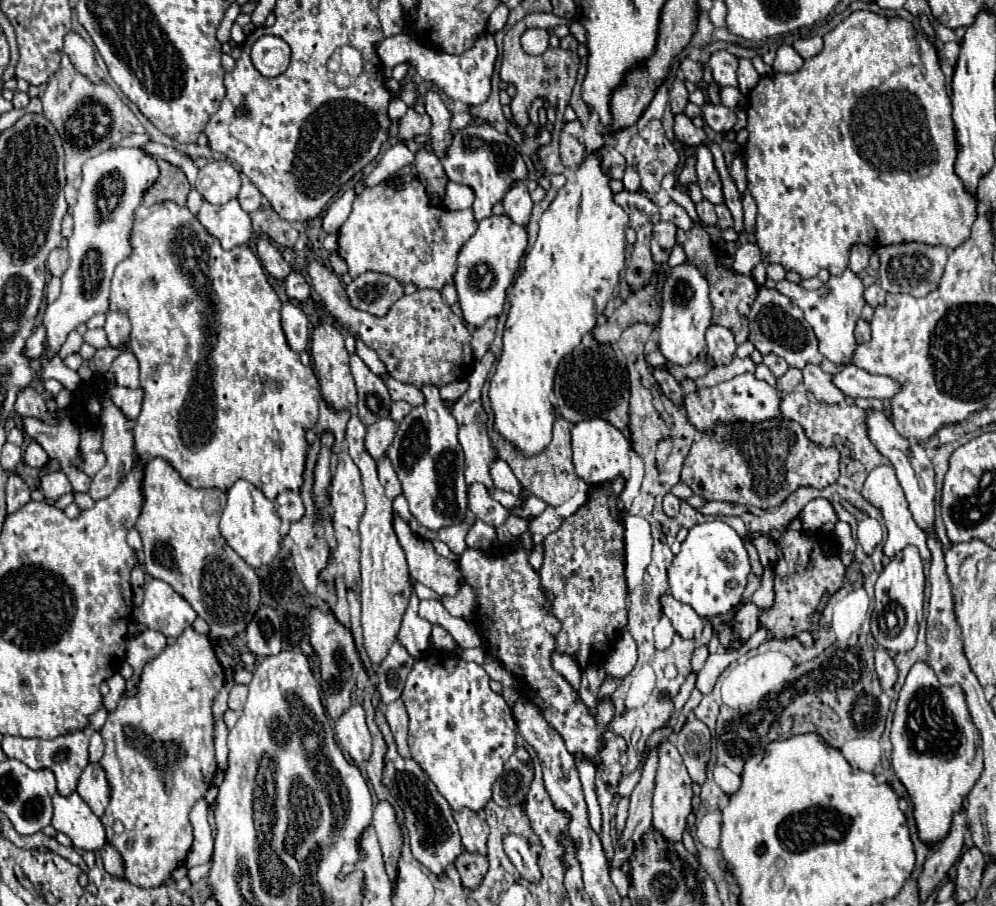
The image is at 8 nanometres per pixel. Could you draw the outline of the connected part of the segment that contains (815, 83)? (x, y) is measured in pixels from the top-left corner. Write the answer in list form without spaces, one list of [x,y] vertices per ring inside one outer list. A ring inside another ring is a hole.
[[[854,11],[844,19],[834,31],[824,35],[824,51],[804,63],[796,73],[770,73],[764,75],[758,85],[748,95],[748,143],[744,151],[746,171],[748,171],[748,191],[758,205],[756,219],[756,245],[762,251],[764,263],[778,263],[786,271],[796,271],[802,279],[816,277],[820,269],[828,269],[830,275],[840,275],[848,267],[850,249],[856,243],[868,245],[872,249],[894,243],[928,243],[954,249],[970,237],[972,223],[976,219],[976,197],[964,189],[964,183],[954,173],[956,161],[956,141],[952,123],[952,103],[946,93],[944,73],[940,69],[936,47],[918,33],[912,23],[894,17],[886,19],[872,11]]]

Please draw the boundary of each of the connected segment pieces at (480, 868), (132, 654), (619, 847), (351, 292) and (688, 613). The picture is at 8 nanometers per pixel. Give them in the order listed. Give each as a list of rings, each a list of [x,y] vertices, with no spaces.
[[[462,851],[460,857],[456,859],[456,869],[460,873],[462,885],[468,889],[474,889],[480,885],[484,873],[488,871],[488,859],[486,855],[480,855],[480,853]]]
[[[142,631],[136,637],[128,639],[126,645],[126,663],[132,665],[134,669],[134,677],[130,677],[126,681],[126,695],[134,695],[136,693],[136,685],[140,681],[140,673],[142,667],[152,661],[154,657],[158,657],[162,653],[162,649],[166,647],[166,637],[158,631]]]
[[[654,745],[648,751],[648,759],[642,767],[642,777],[630,795],[630,813],[626,821],[626,829],[616,843],[616,855],[610,861],[612,867],[620,867],[626,857],[634,851],[634,841],[638,841],[652,827],[652,793],[654,793],[654,777],[658,765],[658,747]]]
[[[366,271],[346,285],[346,293],[354,307],[382,317],[404,295],[404,287],[390,275]]]
[[[666,593],[662,599],[662,613],[672,621],[672,627],[676,633],[684,639],[700,639],[704,629],[704,619],[684,603],[678,603],[670,593]]]

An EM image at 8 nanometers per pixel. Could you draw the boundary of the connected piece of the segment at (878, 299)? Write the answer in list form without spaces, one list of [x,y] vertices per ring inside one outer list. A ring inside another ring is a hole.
[[[878,283],[870,285],[870,287],[864,291],[864,301],[866,301],[870,307],[874,307],[874,309],[876,309],[876,305],[884,305],[884,299],[886,299],[886,291],[884,291]]]

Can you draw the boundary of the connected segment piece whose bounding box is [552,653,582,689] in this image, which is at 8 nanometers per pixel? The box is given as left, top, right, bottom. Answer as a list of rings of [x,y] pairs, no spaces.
[[[552,653],[552,663],[554,663],[554,669],[558,673],[562,673],[562,677],[568,679],[578,689],[580,675],[582,675],[582,669],[580,669],[578,661],[576,659],[560,659],[558,653]]]

